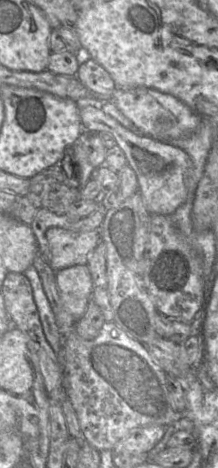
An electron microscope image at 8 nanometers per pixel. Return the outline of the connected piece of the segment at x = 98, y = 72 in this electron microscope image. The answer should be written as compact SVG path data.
M92 59L79 65L76 78L101 103L109 102L117 88L109 73Z

